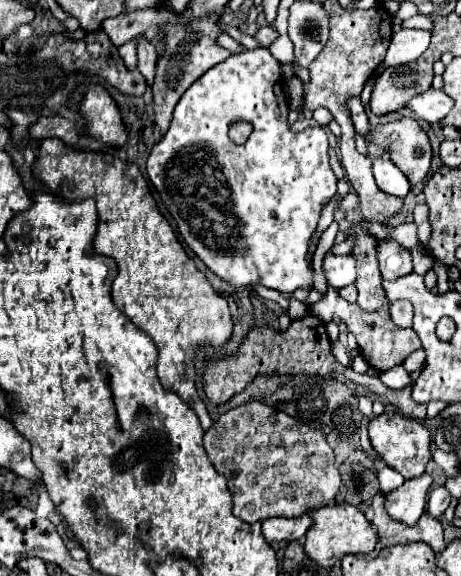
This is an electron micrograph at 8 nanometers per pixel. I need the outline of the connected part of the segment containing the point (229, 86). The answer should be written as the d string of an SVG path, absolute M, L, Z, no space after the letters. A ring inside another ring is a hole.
M259 47L243 51L211 67L183 93L175 107L169 131L153 145L147 157L147 175L159 191L167 211L177 221L181 237L217 277L233 287L263 285L281 293L313 289L315 269L307 261L307 253L323 205L337 191L337 177L329 167L327 133L322 127L291 132L287 113L289 105L283 91L279 61L269 49ZM235 121L253 125L253 131L243 145L237 145L227 137L227 129Z

